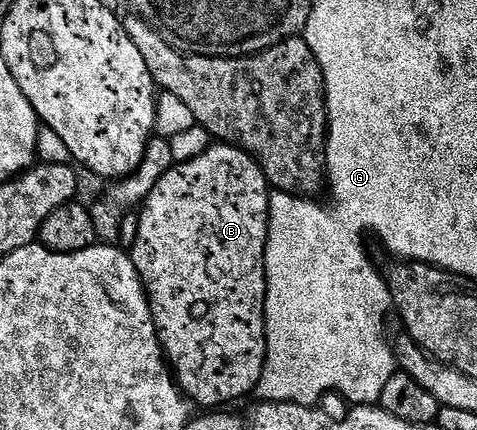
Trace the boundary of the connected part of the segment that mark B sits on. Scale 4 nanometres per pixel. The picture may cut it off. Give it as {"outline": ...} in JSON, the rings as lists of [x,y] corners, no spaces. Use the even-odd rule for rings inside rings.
{"outline":[[[220,141],[210,145],[201,156],[185,163],[174,162],[173,168],[151,189],[151,193],[140,208],[141,220],[137,223],[137,236],[133,239],[131,254],[133,264],[139,273],[141,283],[145,287],[145,296],[149,298],[149,308],[155,321],[157,336],[166,360],[171,364],[171,370],[177,380],[178,387],[186,396],[201,409],[221,409],[224,403],[233,403],[244,395],[253,395],[257,390],[257,382],[265,368],[265,246],[269,240],[269,197],[271,188],[261,166],[255,162],[242,147],[233,147]]]}

